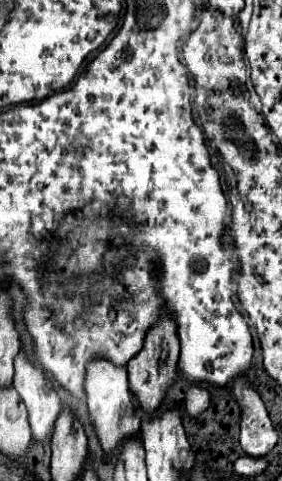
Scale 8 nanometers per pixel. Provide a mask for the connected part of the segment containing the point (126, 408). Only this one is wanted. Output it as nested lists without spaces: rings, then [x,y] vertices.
[[[105,358],[91,360],[87,364],[83,388],[85,388],[85,394],[87,394],[93,428],[99,436],[99,442],[101,442],[103,450],[107,454],[111,454],[117,448],[117,444],[123,438],[137,432],[139,424],[141,424],[141,418],[133,412],[133,406],[131,406],[131,390],[129,390],[129,382],[127,382],[127,368],[125,366],[115,366],[113,362],[109,362]]]

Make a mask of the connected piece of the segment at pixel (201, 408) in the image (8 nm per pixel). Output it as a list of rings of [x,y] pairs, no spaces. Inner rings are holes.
[[[190,386],[186,392],[185,409],[192,417],[203,413],[211,404],[210,393],[201,386]]]

